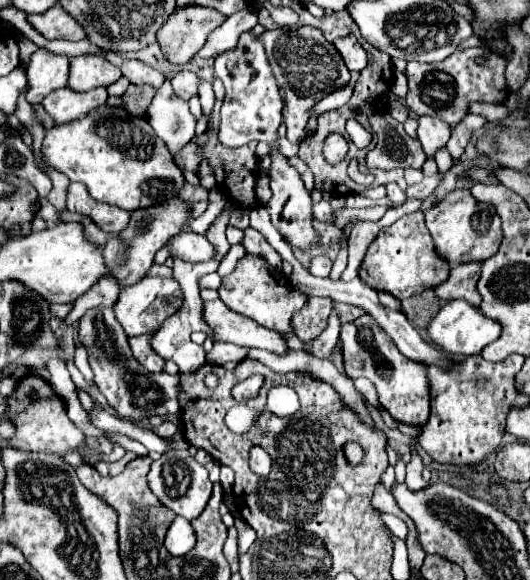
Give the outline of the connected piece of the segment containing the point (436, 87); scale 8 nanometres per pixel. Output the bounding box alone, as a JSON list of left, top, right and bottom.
[407,47,509,131]

